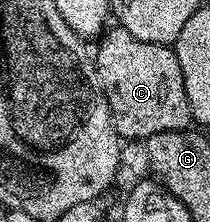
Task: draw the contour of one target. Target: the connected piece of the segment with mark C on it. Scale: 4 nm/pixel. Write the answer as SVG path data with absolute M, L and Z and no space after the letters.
M120 26L110 27L100 37L99 43L101 45L95 48L97 73L109 103L108 108L111 110L113 125L122 141L129 142L136 136L148 138L164 132L179 132L190 127L187 90L183 90L183 70L179 70L179 58L170 45L139 42L139 38L135 38Z

